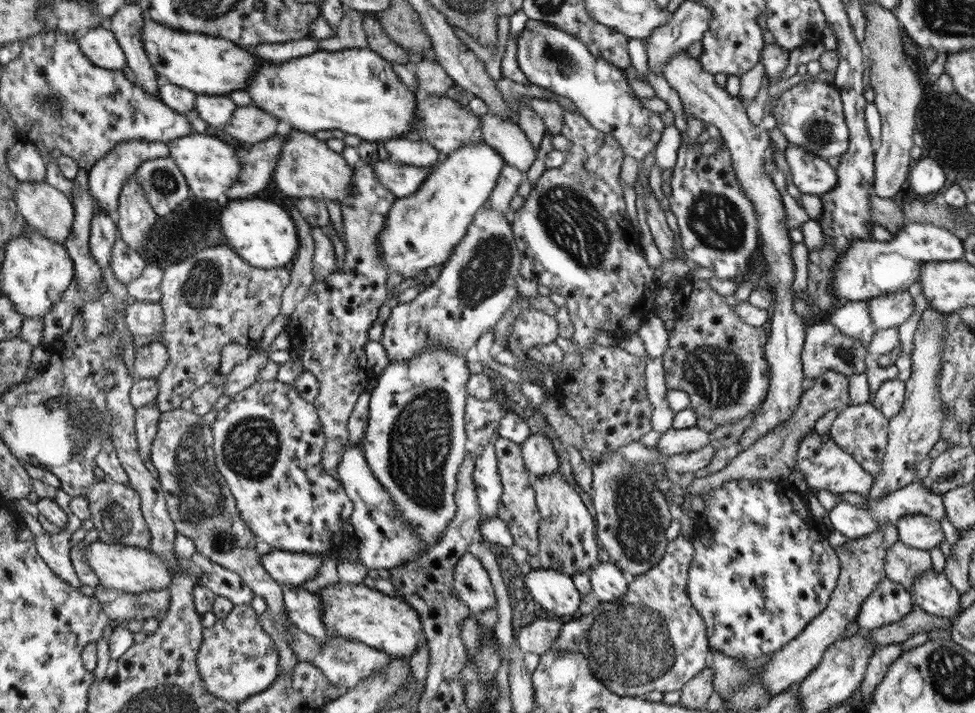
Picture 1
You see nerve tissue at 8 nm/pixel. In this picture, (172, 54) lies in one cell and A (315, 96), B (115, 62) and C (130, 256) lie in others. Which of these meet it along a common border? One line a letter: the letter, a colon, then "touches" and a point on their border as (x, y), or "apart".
A: touches (254, 72)
B: apart
C: apart

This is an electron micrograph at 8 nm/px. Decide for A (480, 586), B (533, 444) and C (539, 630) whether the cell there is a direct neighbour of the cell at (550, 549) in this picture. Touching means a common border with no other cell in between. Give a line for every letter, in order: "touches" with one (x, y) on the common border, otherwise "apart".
A: apart
B: touches (545, 475)
C: apart

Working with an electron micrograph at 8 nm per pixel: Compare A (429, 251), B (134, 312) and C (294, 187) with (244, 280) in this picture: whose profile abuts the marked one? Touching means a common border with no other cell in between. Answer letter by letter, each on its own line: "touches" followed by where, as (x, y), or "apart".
A: apart
B: touches (164, 316)
C: apart

